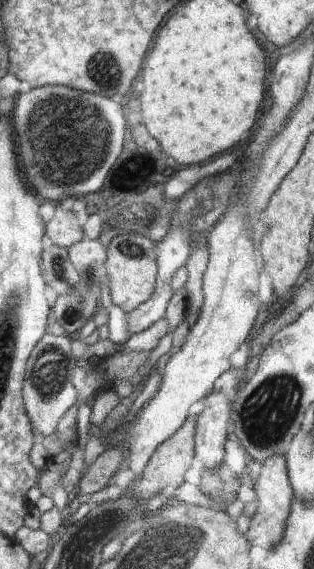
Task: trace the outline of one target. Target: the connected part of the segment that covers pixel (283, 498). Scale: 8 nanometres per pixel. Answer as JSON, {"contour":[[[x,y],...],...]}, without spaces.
{"contour":[[[273,454],[270,458],[264,460],[254,483],[255,485],[252,488],[256,491],[257,503],[254,510],[255,514],[251,517],[250,526],[245,533],[245,537],[251,547],[271,549],[280,543],[285,531],[286,519],[289,517],[291,500],[295,494],[290,484],[285,456]]]}

